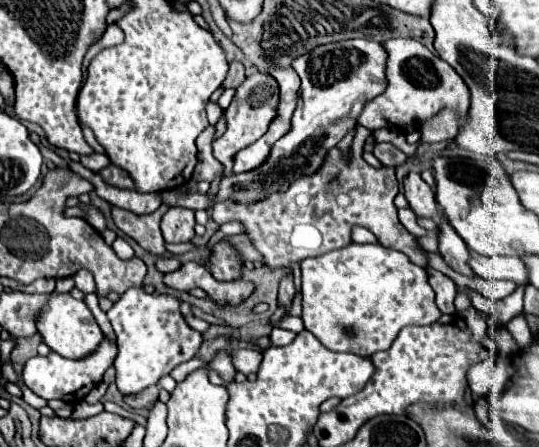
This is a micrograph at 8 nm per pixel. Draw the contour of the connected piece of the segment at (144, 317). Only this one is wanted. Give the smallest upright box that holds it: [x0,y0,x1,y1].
[107,288,203,396]

